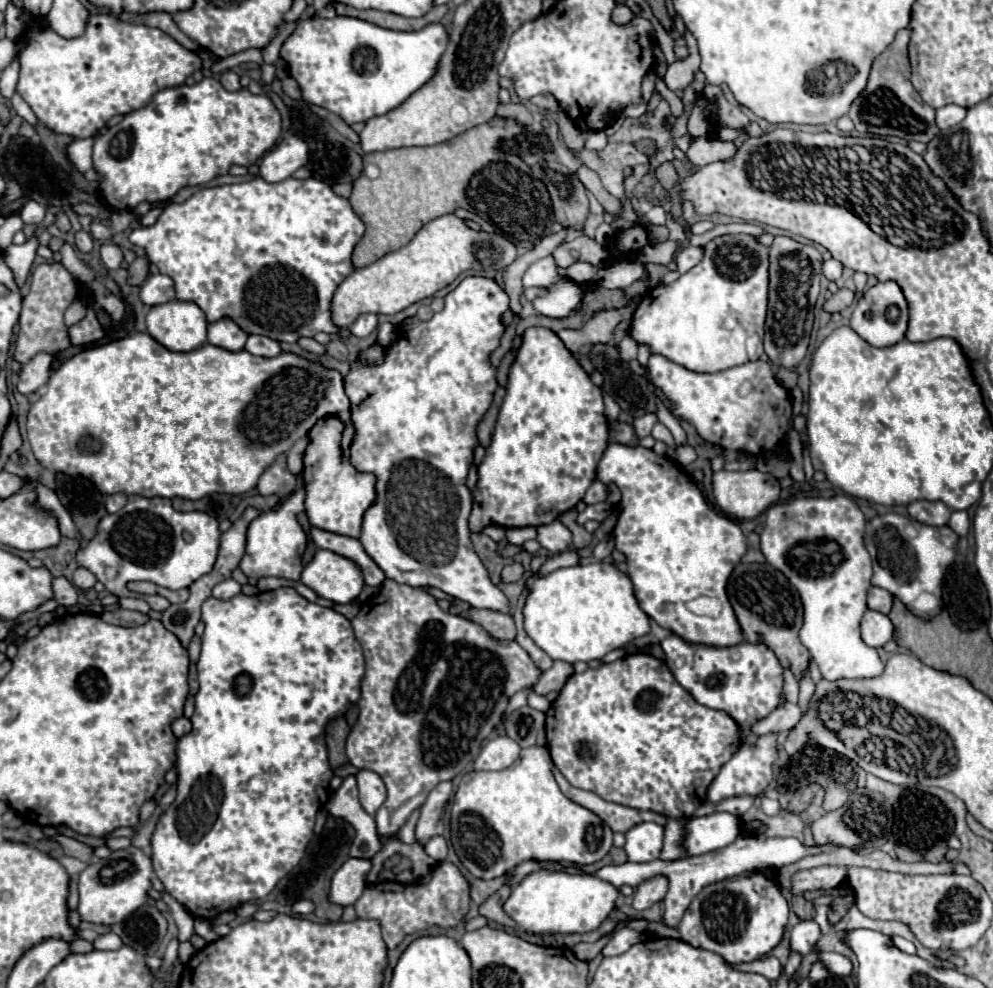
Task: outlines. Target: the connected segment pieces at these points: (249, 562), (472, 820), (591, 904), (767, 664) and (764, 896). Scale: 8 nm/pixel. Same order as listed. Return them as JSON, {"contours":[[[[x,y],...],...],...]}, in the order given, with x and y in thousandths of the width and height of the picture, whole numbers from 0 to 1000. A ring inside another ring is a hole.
{"contours":[[[[302,493],[296,497],[290,505],[284,507],[282,513],[262,519],[250,533],[250,552],[248,552],[248,562],[242,568],[242,576],[248,580],[252,586],[262,586],[262,584],[288,584],[288,586],[302,586],[304,580],[304,560],[308,556],[308,539],[302,533],[298,521],[306,517],[306,503],[308,495]]],[[[550,754],[526,758],[524,768],[506,780],[473,780],[463,788],[455,815],[455,855],[463,873],[481,890],[497,890],[532,869],[600,873],[616,857],[616,839],[594,819],[574,811],[558,788],[558,772]]],[[[538,882],[530,886],[508,914],[508,922],[530,944],[592,944],[604,938],[604,934],[618,920],[622,900],[598,886],[570,884],[570,882]]],[[[683,643],[671,645],[667,651],[671,673],[681,689],[693,697],[699,707],[717,718],[729,718],[741,732],[757,734],[775,724],[788,710],[790,675],[771,651],[753,651],[737,655],[699,653]]],[[[759,882],[709,898],[691,920],[683,942],[687,952],[719,963],[733,975],[755,975],[773,967],[788,952],[794,922],[783,894],[771,882]]]]}

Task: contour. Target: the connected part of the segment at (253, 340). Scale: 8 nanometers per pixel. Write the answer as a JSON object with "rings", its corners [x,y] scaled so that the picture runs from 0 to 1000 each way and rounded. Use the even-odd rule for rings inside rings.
{"rings":[[[250,339],[246,353],[252,355],[254,359],[264,359],[264,361],[276,361],[282,357],[282,349],[266,339]]]}

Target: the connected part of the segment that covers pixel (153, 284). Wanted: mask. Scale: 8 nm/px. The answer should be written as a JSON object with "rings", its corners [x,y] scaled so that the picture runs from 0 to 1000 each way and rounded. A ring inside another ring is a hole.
{"rings":[[[163,276],[151,278],[145,284],[145,288],[141,290],[141,303],[147,309],[161,309],[161,307],[167,307],[175,301],[177,301],[175,299],[175,284],[169,278],[163,278]]]}

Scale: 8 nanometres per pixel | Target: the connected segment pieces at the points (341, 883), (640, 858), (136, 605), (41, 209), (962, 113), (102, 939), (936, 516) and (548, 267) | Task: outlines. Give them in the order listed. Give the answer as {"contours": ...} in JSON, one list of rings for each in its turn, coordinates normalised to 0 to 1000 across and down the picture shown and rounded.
{"contours":[[[[352,867],[348,873],[338,882],[332,896],[332,912],[344,918],[356,916],[356,912],[365,906],[369,898],[369,886],[375,878],[373,869]]],[[[642,833],[630,843],[630,863],[632,871],[653,873],[663,869],[667,861],[669,837],[663,833]]],[[[121,605],[121,613],[125,616],[136,617],[148,621],[152,616],[150,612],[141,606]]],[[[28,203],[28,205],[22,210],[22,214],[20,214],[24,226],[34,226],[34,228],[42,226],[44,216],[46,216],[46,210],[40,207],[40,205],[36,205],[36,203]]],[[[953,106],[953,108],[943,110],[943,127],[945,127],[945,131],[961,129],[971,118],[973,118],[973,110],[965,108],[965,106]]],[[[103,944],[93,952],[93,956],[95,956],[95,961],[119,961],[123,956],[123,952],[115,944]]],[[[920,507],[914,511],[916,523],[933,531],[953,531],[957,515],[949,507]]],[[[556,258],[540,264],[528,278],[528,293],[532,290],[540,290],[540,288],[546,288],[546,290],[552,290],[552,288],[558,288],[560,284],[564,284],[566,278],[562,276],[562,268],[558,264]]]]}

